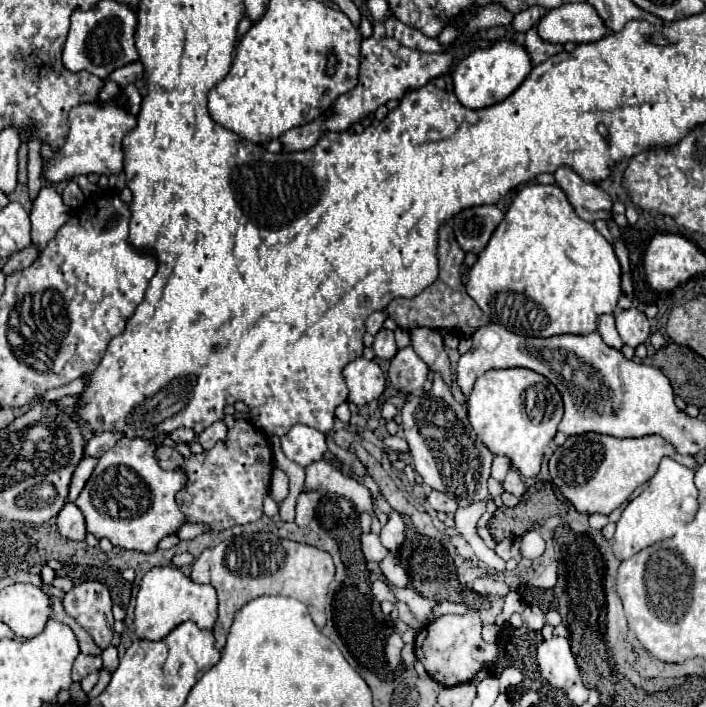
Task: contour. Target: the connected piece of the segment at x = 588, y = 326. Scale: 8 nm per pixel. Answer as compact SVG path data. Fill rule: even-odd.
M526 185L512 201L506 217L496 227L486 249L468 273L468 295L490 317L492 323L524 335L524 337L552 337L552 335L588 335L596 331L596 319L602 313L612 313L620 297L620 263L612 243L608 243L592 223L582 221L564 191L558 185Z

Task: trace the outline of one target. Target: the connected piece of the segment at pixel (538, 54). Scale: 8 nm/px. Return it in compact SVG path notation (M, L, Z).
M536 25L532 29L526 31L526 39L524 39L524 47L528 49L530 57L532 57L532 65L538 65L542 61L546 61L548 57L560 53L564 49L562 43L548 43L548 41L542 41L538 31L536 31Z

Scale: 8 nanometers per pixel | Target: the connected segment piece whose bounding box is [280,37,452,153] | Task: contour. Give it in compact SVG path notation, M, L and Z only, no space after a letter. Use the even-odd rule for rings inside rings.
M384 37L384 39L362 39L362 55L360 55L360 75L358 75L358 85L340 95L332 107L332 117L322 119L318 117L316 121L302 125L302 127L294 127L290 131L286 131L284 135L280 135L280 143L282 143L282 151L290 153L290 151L306 151L312 145L316 145L316 141L322 137L322 133L328 131L346 131L352 123L364 119L368 113L376 111L380 105L388 103L390 99L400 99L408 87L422 87L426 85L430 79L440 77L450 73L452 67L452 55L446 53L424 53L424 51L414 51L408 49L404 45L400 45L396 39L392 37Z

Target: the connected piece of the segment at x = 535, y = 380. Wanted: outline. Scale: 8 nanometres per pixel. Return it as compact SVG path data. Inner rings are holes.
M490 369L474 383L474 389L468 397L468 419L476 435L494 455L508 457L510 465L518 469L524 477L536 477L540 473L544 447L554 439L562 415L564 407L558 389L544 375L530 369Z

